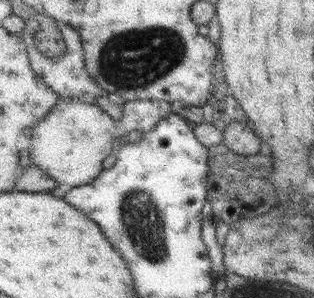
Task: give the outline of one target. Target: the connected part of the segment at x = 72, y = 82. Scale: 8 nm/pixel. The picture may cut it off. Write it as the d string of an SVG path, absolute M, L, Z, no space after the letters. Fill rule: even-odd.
M33 19L24 21L20 36L26 48L32 73L40 78L47 88L53 90L61 100L78 100L85 104L96 104L99 97L107 97L109 92L97 86L95 81L87 76L84 69L81 41L77 32L67 25L60 24L59 27L63 42L66 44L66 50L59 58L45 58L39 54L34 45L34 34L39 29L39 23Z

